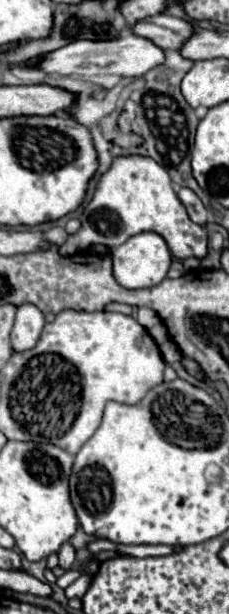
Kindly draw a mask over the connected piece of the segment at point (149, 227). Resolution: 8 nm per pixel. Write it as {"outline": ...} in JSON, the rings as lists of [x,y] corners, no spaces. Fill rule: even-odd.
{"outline":[[[141,155],[119,157],[101,177],[91,203],[85,207],[81,217],[81,229],[75,235],[69,235],[59,251],[63,251],[63,255],[73,255],[83,251],[91,243],[113,249],[141,231],[159,233],[175,259],[203,259],[207,255],[207,231],[187,217],[187,211],[171,185],[169,173],[153,159]]]}

